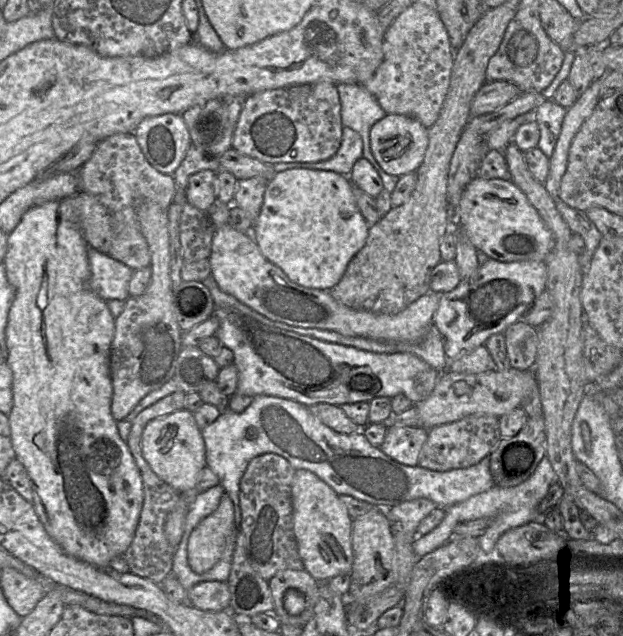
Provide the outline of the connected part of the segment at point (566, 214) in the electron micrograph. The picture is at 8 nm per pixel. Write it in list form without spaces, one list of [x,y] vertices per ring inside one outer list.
[[[554,198],[557,210],[574,234],[579,234],[585,242],[586,248],[579,254],[579,264],[584,271],[590,266],[593,254],[600,243],[602,234],[595,224],[587,217],[585,211],[570,207],[560,198]]]

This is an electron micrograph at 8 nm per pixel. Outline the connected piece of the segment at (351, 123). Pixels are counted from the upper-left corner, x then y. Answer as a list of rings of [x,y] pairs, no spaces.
[[[336,84],[341,104],[341,121],[358,132],[363,141],[362,156],[366,158],[380,175],[384,188],[391,194],[400,176],[386,173],[376,161],[370,147],[370,129],[387,113],[376,98],[359,84]]]

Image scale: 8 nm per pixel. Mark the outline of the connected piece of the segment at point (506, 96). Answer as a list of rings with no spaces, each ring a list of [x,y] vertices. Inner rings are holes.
[[[506,80],[485,81],[474,95],[471,116],[491,113],[518,96],[522,91]]]

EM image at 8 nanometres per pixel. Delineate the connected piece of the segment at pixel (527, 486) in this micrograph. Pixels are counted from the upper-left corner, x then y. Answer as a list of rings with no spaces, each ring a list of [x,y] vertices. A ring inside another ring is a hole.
[[[545,454],[532,475],[521,484],[506,488],[493,486],[491,489],[474,495],[461,503],[444,508],[446,509],[446,514],[442,522],[428,534],[414,538],[413,551],[416,557],[420,559],[449,542],[454,537],[454,529],[459,523],[479,518],[492,519],[490,527],[478,538],[478,544],[483,552],[491,553],[495,550],[498,539],[506,531],[530,522],[544,524],[545,514],[557,508],[560,500],[565,495],[563,487],[559,485],[553,486],[551,490],[548,491],[550,486],[556,481],[557,475]],[[547,492],[548,496],[544,498]]]

